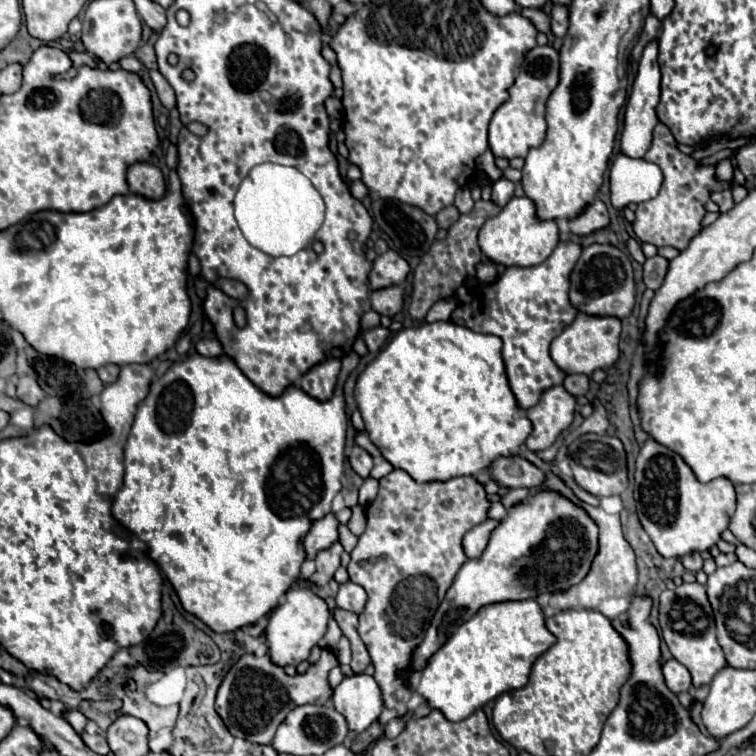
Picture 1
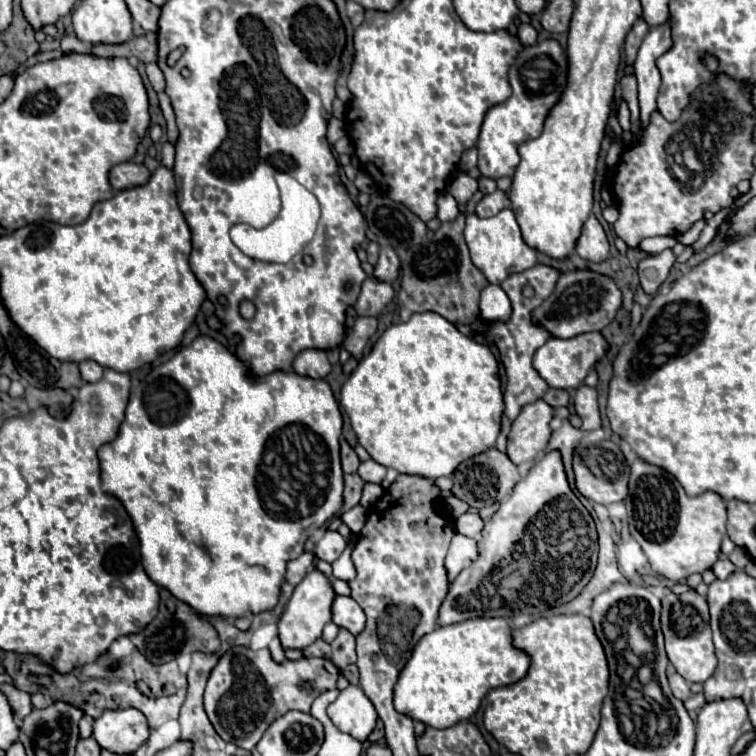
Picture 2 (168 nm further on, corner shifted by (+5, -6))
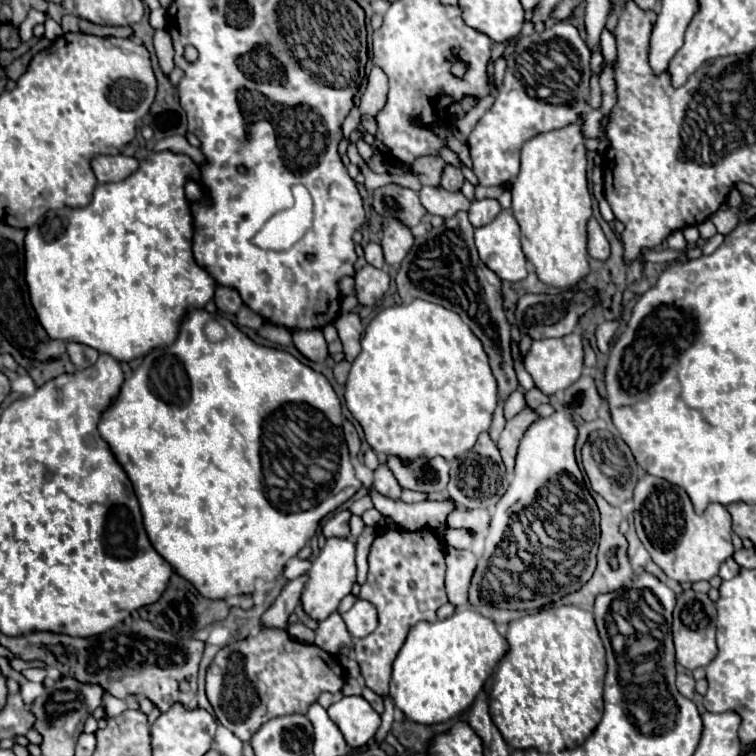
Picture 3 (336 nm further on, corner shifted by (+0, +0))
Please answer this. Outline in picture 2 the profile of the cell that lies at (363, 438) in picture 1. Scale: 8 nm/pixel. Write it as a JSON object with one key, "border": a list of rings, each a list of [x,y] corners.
{"border":[[[365,460],[365,462],[361,462],[361,466],[359,466],[359,472],[357,472],[365,482],[375,482],[375,484],[381,484],[381,480],[385,478],[385,474],[387,474],[387,468],[385,466],[381,466],[379,462],[375,462],[375,460]]]}

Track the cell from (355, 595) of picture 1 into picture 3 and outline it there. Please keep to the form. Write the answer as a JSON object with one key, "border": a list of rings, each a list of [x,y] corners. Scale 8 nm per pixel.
{"border":[[[356,600],[354,606],[342,614],[346,626],[348,626],[348,632],[354,636],[354,638],[364,638],[368,636],[370,632],[374,632],[374,628],[378,626],[378,614],[376,614],[376,608],[366,602],[366,600]]]}

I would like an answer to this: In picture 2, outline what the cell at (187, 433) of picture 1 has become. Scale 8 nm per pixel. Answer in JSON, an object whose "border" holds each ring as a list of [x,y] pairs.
{"border":[[[199,336],[193,344],[177,352],[169,362],[151,370],[151,374],[131,392],[127,414],[119,428],[119,436],[111,444],[101,446],[99,450],[103,492],[117,498],[131,516],[141,544],[143,566],[149,578],[153,578],[153,582],[167,588],[175,598],[189,604],[201,616],[241,618],[245,614],[267,612],[273,610],[279,600],[287,562],[303,552],[303,528],[307,542],[307,538],[319,526],[323,526],[331,516],[339,514],[341,510],[341,494],[343,494],[343,472],[339,462],[341,428],[343,418],[339,412],[339,405],[333,396],[331,386],[325,380],[305,378],[295,372],[289,374],[273,372],[253,382],[247,376],[247,366],[235,354],[231,354],[219,342],[207,336]]]}

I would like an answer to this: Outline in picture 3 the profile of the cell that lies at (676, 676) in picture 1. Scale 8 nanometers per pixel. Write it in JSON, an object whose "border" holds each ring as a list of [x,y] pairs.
{"border":[[[678,674],[676,678],[676,688],[682,696],[686,698],[692,698],[694,696],[694,678],[688,676],[688,674]]]}

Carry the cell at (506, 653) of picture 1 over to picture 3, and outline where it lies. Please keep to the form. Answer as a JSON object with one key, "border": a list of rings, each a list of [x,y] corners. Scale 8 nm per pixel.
{"border":[[[458,608],[452,618],[442,620],[442,622],[416,624],[408,632],[408,636],[392,664],[394,670],[392,670],[392,678],[390,678],[390,696],[394,700],[394,706],[408,720],[418,722],[418,724],[448,722],[448,720],[456,718],[458,714],[462,714],[474,702],[476,694],[482,690],[484,682],[488,680],[488,676],[496,668],[496,664],[502,660],[506,650],[508,650],[506,640],[496,630],[496,624],[490,618],[480,616],[468,608]]]}

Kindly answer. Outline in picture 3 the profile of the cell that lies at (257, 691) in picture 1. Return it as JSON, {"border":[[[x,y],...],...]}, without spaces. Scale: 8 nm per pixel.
{"border":[[[262,630],[260,634],[248,636],[244,640],[236,640],[214,656],[214,660],[208,666],[208,678],[206,678],[206,694],[214,708],[214,714],[222,726],[226,726],[230,732],[234,732],[242,740],[250,740],[252,734],[268,720],[284,714],[306,714],[310,704],[318,700],[322,692],[340,692],[346,680],[346,674],[334,654],[324,652],[316,644],[302,644],[294,638],[290,638],[284,630]]]}

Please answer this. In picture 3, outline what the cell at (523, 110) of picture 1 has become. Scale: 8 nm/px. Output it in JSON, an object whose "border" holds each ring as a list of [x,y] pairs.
{"border":[[[556,22],[548,30],[542,32],[542,40],[552,40],[552,38],[566,38],[570,46],[574,46],[580,54],[580,64],[582,64],[582,84],[580,90],[574,98],[574,102],[568,104],[548,104],[544,100],[534,100],[526,94],[524,86],[520,84],[518,78],[504,78],[504,84],[496,96],[496,102],[484,112],[484,116],[476,122],[474,130],[468,136],[468,150],[472,158],[472,170],[478,178],[480,186],[502,186],[512,182],[518,172],[520,172],[520,148],[526,140],[534,138],[536,134],[558,130],[564,126],[574,124],[584,108],[588,106],[588,94],[590,94],[590,48],[588,44],[580,38],[578,30],[570,22]]]}

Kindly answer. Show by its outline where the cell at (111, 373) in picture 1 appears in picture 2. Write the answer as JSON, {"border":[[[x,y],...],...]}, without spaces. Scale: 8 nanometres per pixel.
{"border":[[[87,360],[87,362],[79,364],[79,370],[81,370],[83,382],[89,382],[89,384],[91,382],[99,382],[103,378],[103,368],[93,360]]]}

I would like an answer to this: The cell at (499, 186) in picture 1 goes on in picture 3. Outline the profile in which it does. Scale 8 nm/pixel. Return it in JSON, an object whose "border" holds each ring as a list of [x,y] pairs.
{"border":[[[496,200],[472,202],[472,206],[468,210],[468,220],[474,228],[480,228],[480,226],[486,226],[488,222],[492,222],[498,212],[500,212],[500,204]]]}

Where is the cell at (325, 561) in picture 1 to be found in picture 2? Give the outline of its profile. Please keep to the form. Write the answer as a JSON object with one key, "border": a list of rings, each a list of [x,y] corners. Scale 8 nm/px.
{"border":[[[325,532],[315,546],[315,556],[331,564],[345,548],[347,548],[347,542],[339,532]]]}

